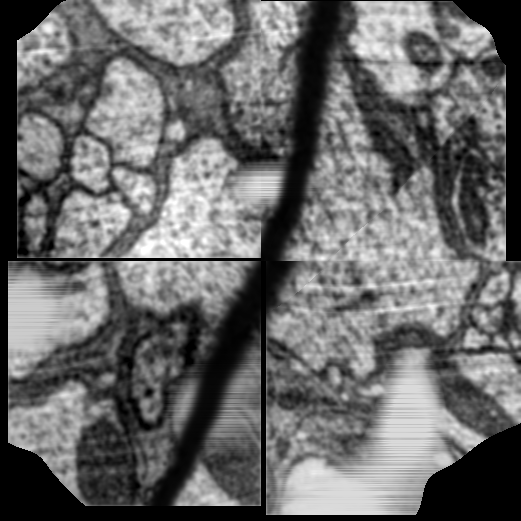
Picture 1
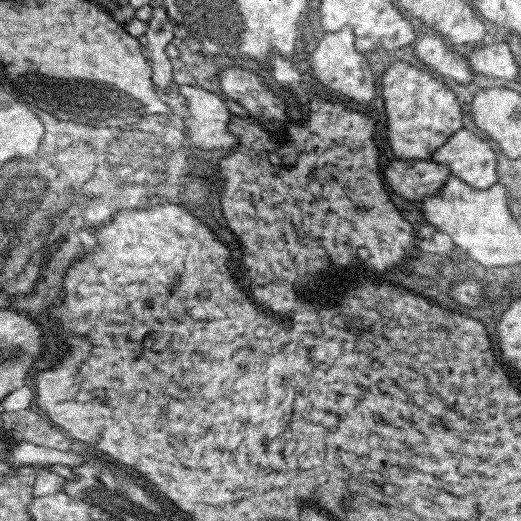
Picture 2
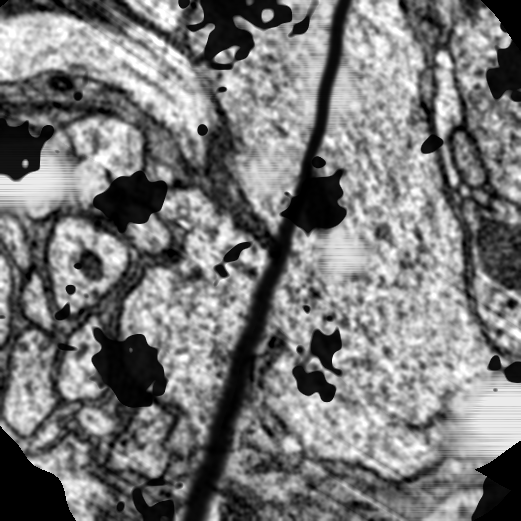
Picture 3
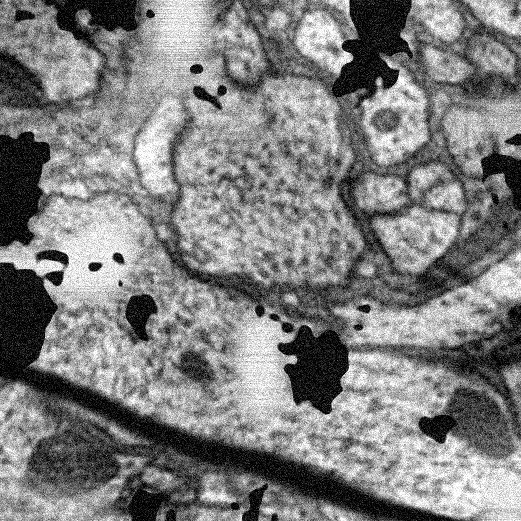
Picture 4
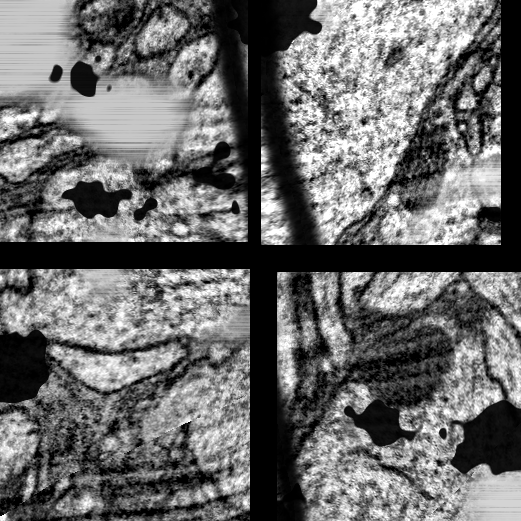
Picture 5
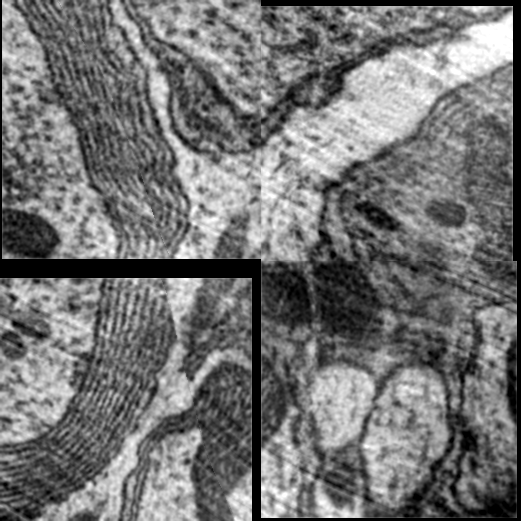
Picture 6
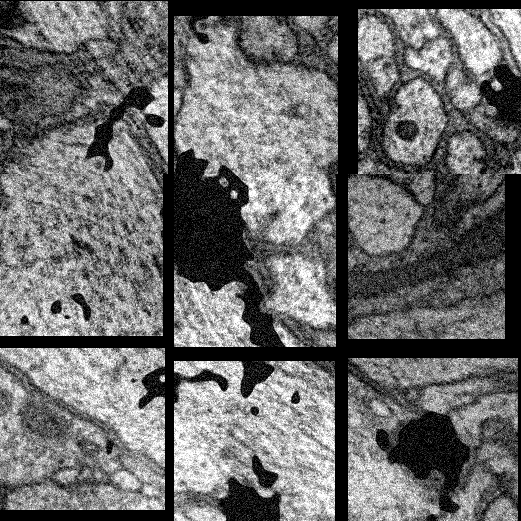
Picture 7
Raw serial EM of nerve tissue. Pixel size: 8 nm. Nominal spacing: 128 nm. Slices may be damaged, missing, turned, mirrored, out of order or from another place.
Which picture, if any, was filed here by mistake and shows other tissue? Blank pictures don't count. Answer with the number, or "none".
6

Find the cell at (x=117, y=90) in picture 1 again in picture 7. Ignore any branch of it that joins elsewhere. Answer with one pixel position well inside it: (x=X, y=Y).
(x=385, y=219)

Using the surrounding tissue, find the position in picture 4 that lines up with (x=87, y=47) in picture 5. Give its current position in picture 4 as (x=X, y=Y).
(x=448, y=46)

